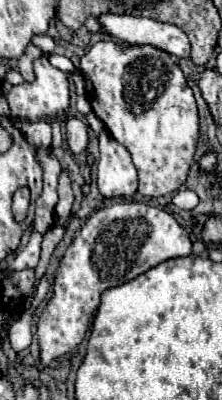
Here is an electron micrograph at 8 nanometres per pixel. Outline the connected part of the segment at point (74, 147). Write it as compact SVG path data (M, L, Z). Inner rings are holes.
M69 117L65 123L65 139L69 145L69 151L73 155L85 153L87 145L89 145L89 129L87 123L79 117Z

